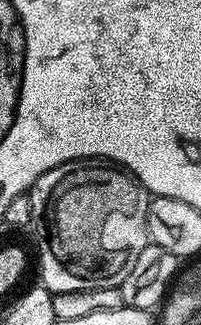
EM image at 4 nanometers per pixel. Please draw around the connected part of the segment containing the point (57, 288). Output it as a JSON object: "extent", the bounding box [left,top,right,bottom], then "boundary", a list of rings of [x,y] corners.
{"extent":[30,160,150,294],"boundary":[[[82,160],[60,164],[36,179],[38,190],[30,190],[31,227],[52,228],[52,246],[44,246],[38,253],[38,280],[53,294],[119,288],[134,262],[138,262],[138,254],[150,242],[149,189],[123,167],[88,167],[92,166]]]}

